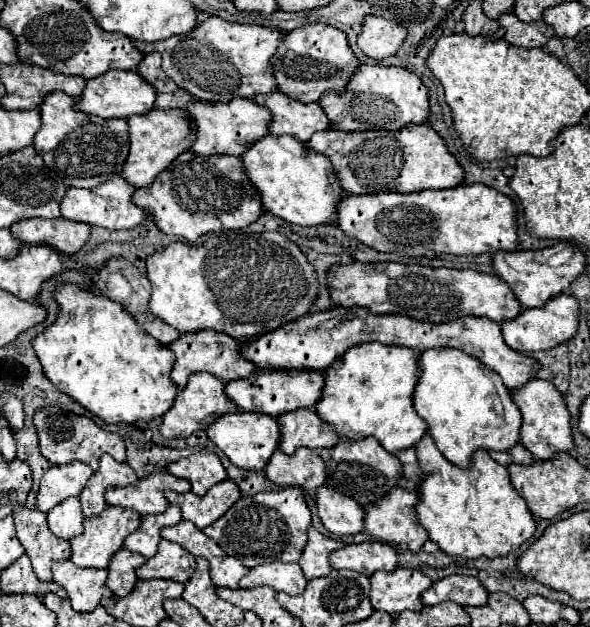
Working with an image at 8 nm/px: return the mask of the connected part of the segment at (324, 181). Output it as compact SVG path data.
M267 135L243 155L243 163L249 181L253 181L261 193L265 211L301 227L333 223L331 217L337 215L337 205L345 191L339 191L333 165L325 155L307 149L305 143L299 143L299 139L291 135Z

